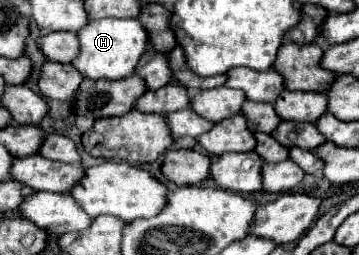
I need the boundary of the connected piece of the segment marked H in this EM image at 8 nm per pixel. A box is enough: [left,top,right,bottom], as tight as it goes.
[73,19,149,79]

